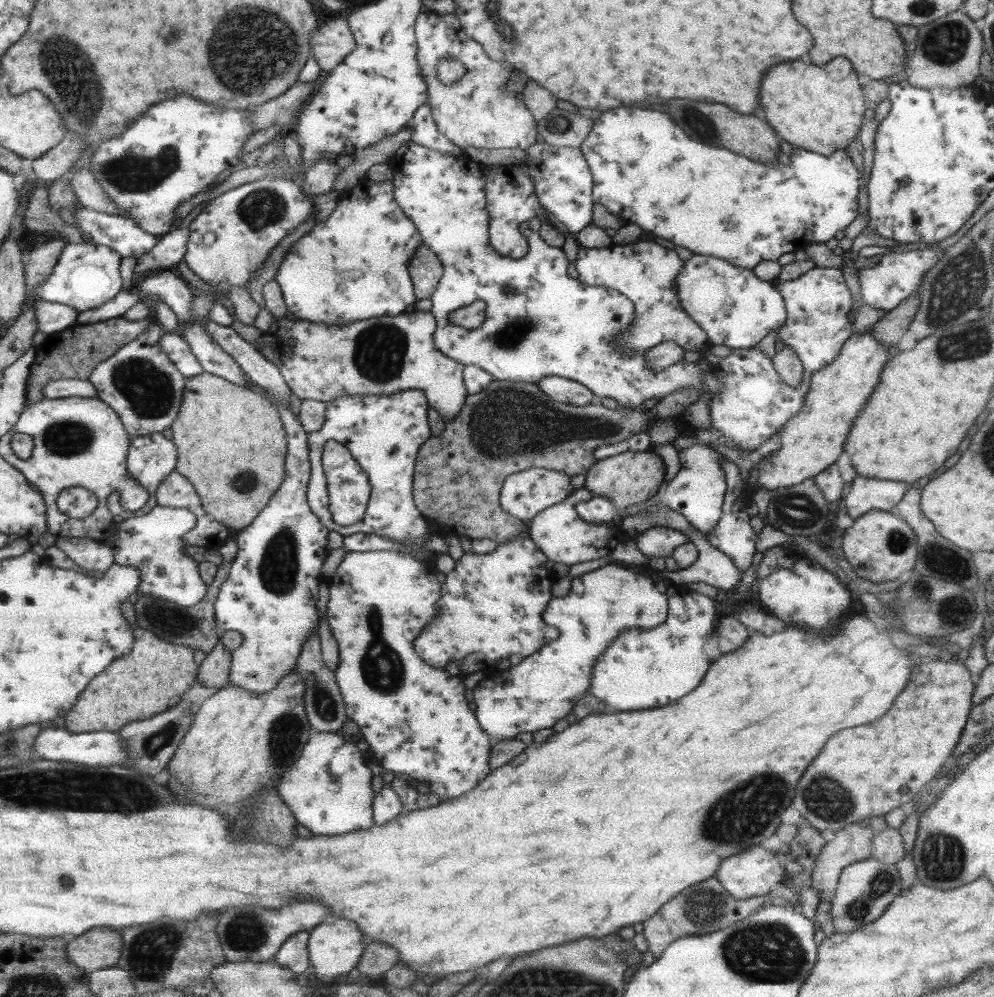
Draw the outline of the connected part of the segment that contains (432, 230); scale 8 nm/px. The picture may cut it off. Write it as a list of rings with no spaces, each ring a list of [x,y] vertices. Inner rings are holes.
[[[406,141],[389,158],[393,170],[390,186],[394,198],[403,213],[418,228],[423,244],[436,254],[443,267],[443,274],[437,288],[430,296],[430,312],[436,319],[434,342],[436,348],[448,358],[464,365],[478,366],[496,380],[520,380],[538,382],[544,377],[562,377],[580,382],[591,390],[596,398],[614,398],[622,406],[636,407],[644,400],[664,398],[677,390],[695,388],[700,394],[708,390],[714,397],[723,384],[713,369],[705,373],[698,364],[676,362],[673,368],[652,370],[646,368],[644,353],[621,353],[615,345],[615,336],[629,330],[634,318],[635,306],[620,292],[604,286],[588,286],[567,273],[569,261],[561,248],[542,241],[539,232],[534,232],[524,222],[519,232],[526,238],[529,250],[523,258],[509,258],[499,254],[489,242],[489,214],[485,197],[485,176],[482,165],[472,161],[465,152],[460,157],[420,146],[414,141]],[[506,287],[514,292],[504,292]],[[476,301],[485,303],[483,324],[466,330],[449,322],[453,310],[471,305]]]

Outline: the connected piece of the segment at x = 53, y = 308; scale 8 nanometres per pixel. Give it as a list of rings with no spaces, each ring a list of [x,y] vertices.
[[[36,299],[32,302],[35,317],[40,332],[51,335],[62,332],[65,328],[71,327],[77,321],[79,312],[65,304],[57,302],[46,302]]]

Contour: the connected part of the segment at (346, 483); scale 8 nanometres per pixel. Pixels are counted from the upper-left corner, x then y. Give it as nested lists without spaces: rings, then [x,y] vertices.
[[[327,440],[322,451],[322,469],[327,478],[329,511],[332,520],[342,526],[350,526],[363,518],[371,495],[371,484],[364,469],[351,452],[336,440]]]

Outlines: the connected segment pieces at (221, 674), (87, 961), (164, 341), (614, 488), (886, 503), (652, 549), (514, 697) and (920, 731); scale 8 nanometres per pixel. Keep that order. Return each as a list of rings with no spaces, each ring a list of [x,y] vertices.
[[[221,639],[217,645],[204,658],[198,668],[197,682],[208,688],[219,690],[229,684],[231,651],[223,644]]]
[[[100,928],[70,938],[67,944],[68,958],[83,971],[91,973],[103,967],[116,966],[123,940],[118,932]]]
[[[164,331],[160,337],[160,344],[165,352],[164,354],[166,354],[166,358],[176,366],[176,369],[186,379],[198,376],[203,372],[202,366],[200,366],[194,354],[192,354],[190,345],[182,336],[176,335],[176,332],[168,333]]]
[[[652,449],[628,451],[596,461],[585,474],[585,486],[593,495],[606,496],[617,510],[625,510],[651,498],[665,482],[665,464]]]
[[[856,476],[852,481],[850,494],[844,498],[846,510],[848,510],[850,518],[854,518],[854,520],[862,517],[862,514],[866,514],[870,510],[894,511],[894,507],[904,498],[904,493],[907,491],[906,488],[908,488],[908,484],[905,482]]]
[[[651,527],[636,538],[638,550],[648,558],[672,556],[673,550],[689,542],[685,533],[668,527]]]
[[[623,562],[608,563],[574,577],[571,588],[565,596],[552,597],[543,612],[543,619],[548,626],[557,629],[559,635],[543,644],[534,654],[524,657],[518,665],[511,666],[509,672],[500,672],[494,678],[483,678],[478,688],[474,688],[475,716],[482,731],[490,736],[491,745],[516,739],[516,735],[520,733],[534,734],[546,728],[553,728],[556,722],[571,714],[574,705],[587,695],[593,666],[614,638],[618,638],[627,627],[656,628],[667,619],[670,610],[667,603],[667,584],[658,577],[645,575],[643,570],[652,571],[649,566],[639,568]]]
[[[956,657],[947,662],[936,659],[930,664],[918,664],[912,670],[910,684],[894,700],[888,714],[878,722],[872,722],[872,728],[840,730],[828,740],[800,778],[792,806],[800,811],[806,825],[836,832],[848,824],[860,823],[864,818],[884,817],[894,808],[909,805],[950,761],[948,756],[958,745],[958,738],[961,738],[972,711],[974,689],[970,671]]]

